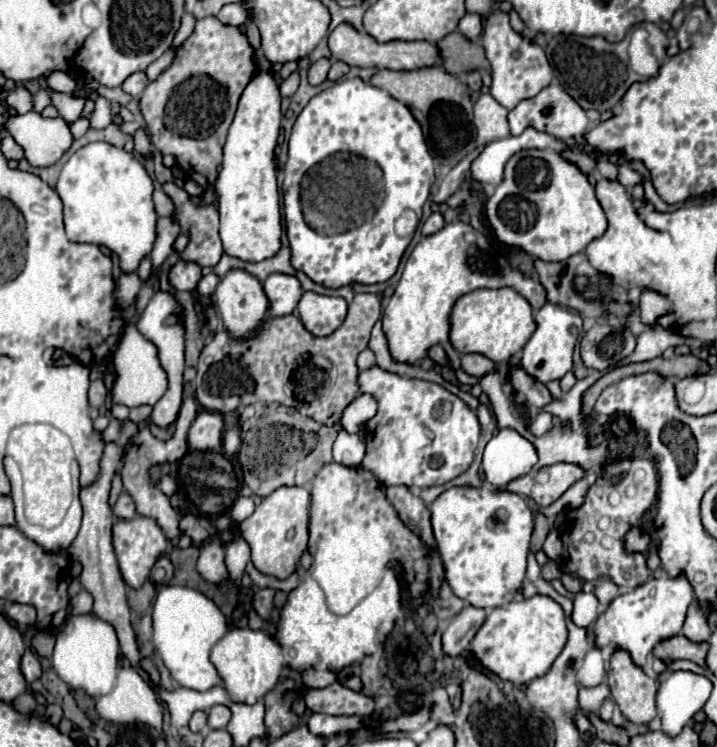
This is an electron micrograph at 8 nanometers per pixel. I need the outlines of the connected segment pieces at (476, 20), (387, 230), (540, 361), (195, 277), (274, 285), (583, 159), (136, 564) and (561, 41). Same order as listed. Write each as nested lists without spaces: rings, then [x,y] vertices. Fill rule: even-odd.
[[[466,12],[458,24],[458,32],[462,32],[468,40],[476,40],[482,32],[482,16]]]
[[[360,78],[338,80],[328,90],[314,96],[294,122],[288,142],[288,160],[284,164],[282,194],[286,236],[292,248],[292,266],[302,270],[312,282],[326,288],[342,288],[354,282],[378,284],[390,280],[412,240],[410,236],[398,236],[394,232],[394,222],[404,210],[422,210],[436,178],[433,160],[424,142],[422,128],[412,118],[412,112],[402,102],[396,102],[396,98],[362,82]],[[340,150],[374,160],[382,168],[384,198],[372,220],[348,232],[322,236],[304,222],[298,196],[300,180],[308,168]]]
[[[554,304],[542,306],[536,314],[536,332],[524,346],[524,354],[520,360],[522,368],[542,384],[560,380],[568,370],[572,370],[572,354],[580,330],[582,330],[582,318],[578,314],[568,312],[566,308]]]
[[[178,260],[168,272],[170,286],[174,286],[176,290],[186,290],[186,292],[194,292],[200,278],[202,278],[202,272],[196,262]]]
[[[270,274],[264,282],[264,292],[270,300],[270,316],[286,316],[296,310],[304,290],[296,276]]]
[[[566,150],[562,156],[568,158],[570,162],[574,162],[574,164],[576,164],[584,174],[588,174],[588,176],[596,170],[596,160],[594,160],[592,156],[588,156],[588,154],[584,154],[584,152],[578,152],[578,150]]]
[[[136,516],[132,520],[118,520],[112,528],[112,544],[114,544],[122,578],[126,578],[126,584],[130,588],[140,588],[148,580],[150,570],[160,558],[160,554],[168,550],[168,540],[160,530],[160,526],[156,526],[152,518],[144,518],[144,516]]]
[[[556,34],[550,38],[546,44],[546,56],[552,68],[556,70],[556,76],[562,84],[562,88],[584,108],[584,110],[610,110],[616,104],[620,104],[620,98],[628,90],[630,84],[642,82],[644,78],[636,74],[630,64],[628,64],[628,38],[622,42],[606,42],[600,36],[566,36],[566,34]]]

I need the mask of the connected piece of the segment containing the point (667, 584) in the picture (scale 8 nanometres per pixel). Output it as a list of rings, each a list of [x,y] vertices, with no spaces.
[[[680,576],[680,578],[652,578],[652,580],[644,582],[644,584],[640,584],[638,588],[616,596],[606,606],[606,610],[598,616],[598,620],[592,626],[592,630],[594,630],[594,646],[596,648],[610,646],[612,650],[624,650],[624,652],[628,652],[632,656],[636,666],[644,668],[644,664],[646,664],[648,656],[652,654],[652,650],[662,640],[672,638],[672,636],[676,636],[682,630],[682,624],[684,624],[684,618],[686,618],[686,610],[688,610],[688,604],[692,602],[692,598],[694,598],[692,586],[688,584],[688,580],[684,576]]]

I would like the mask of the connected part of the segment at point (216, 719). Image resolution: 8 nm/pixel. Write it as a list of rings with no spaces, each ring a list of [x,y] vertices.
[[[214,706],[208,712],[208,724],[214,730],[216,728],[226,728],[226,724],[230,722],[230,718],[232,718],[232,712],[228,710],[228,706]]]

